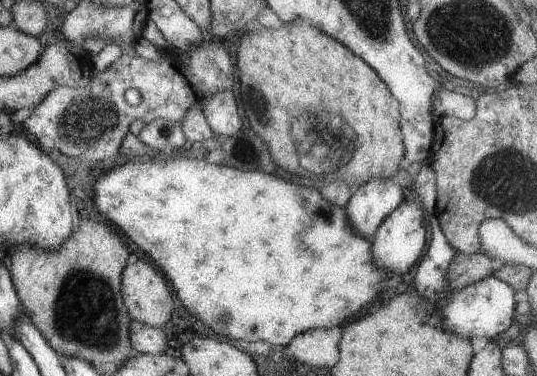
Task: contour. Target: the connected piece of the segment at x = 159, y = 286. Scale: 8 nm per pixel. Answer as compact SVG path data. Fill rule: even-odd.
M136 261L124 266L121 273L120 295L129 319L156 326L163 326L172 315L174 303L162 275L148 263Z

